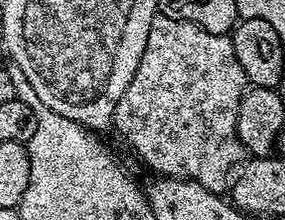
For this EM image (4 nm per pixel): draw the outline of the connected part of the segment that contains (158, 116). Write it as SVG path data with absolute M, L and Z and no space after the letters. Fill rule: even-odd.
M165 17L152 21L150 31L158 37L160 33L162 52L168 53L172 49L172 61L155 51L147 54L146 72L136 73L122 99L118 99L116 114L112 117L114 129L132 144L133 151L150 168L160 169L156 170L159 176L193 181L211 193L223 194L229 188L234 170L246 157L244 144L236 134L236 124L238 107L250 88L246 72L234 53L232 38L214 35L189 21ZM191 49L196 58L188 65L187 53ZM172 72L176 72L180 80L176 85L176 93L180 96L176 117L172 117L164 105L156 109L156 101L168 97L167 91L160 89L160 81L166 80Z

